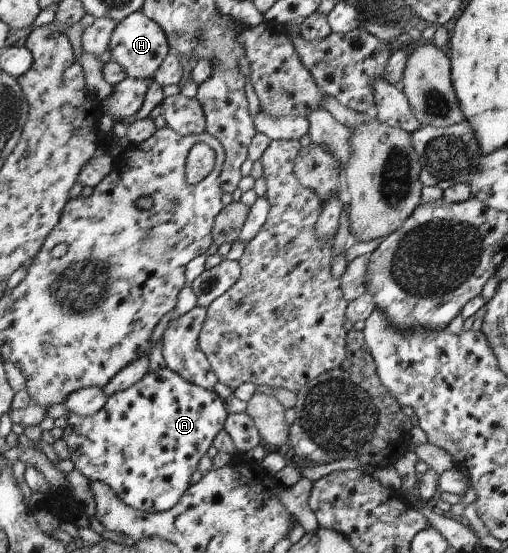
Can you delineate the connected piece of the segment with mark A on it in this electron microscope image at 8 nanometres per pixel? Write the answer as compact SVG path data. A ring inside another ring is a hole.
M166 367L155 373L145 374L143 379L125 391L109 396L95 415L68 415L62 439L68 445L74 469L85 475L90 482L105 482L112 486L117 497L128 506L145 513L157 513L171 509L187 491L199 459L207 453L213 439L223 429L225 417L225 403L214 391L205 391L201 386L195 387L195 384L185 381L180 374Z

